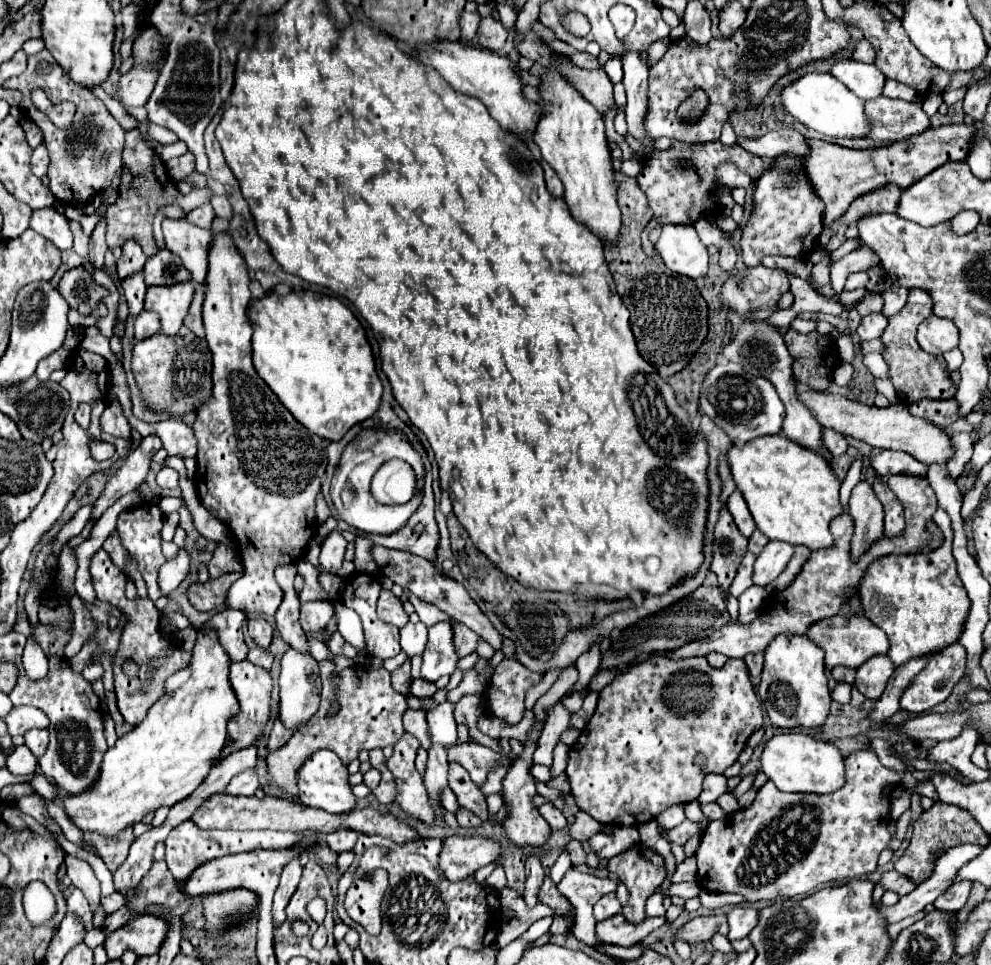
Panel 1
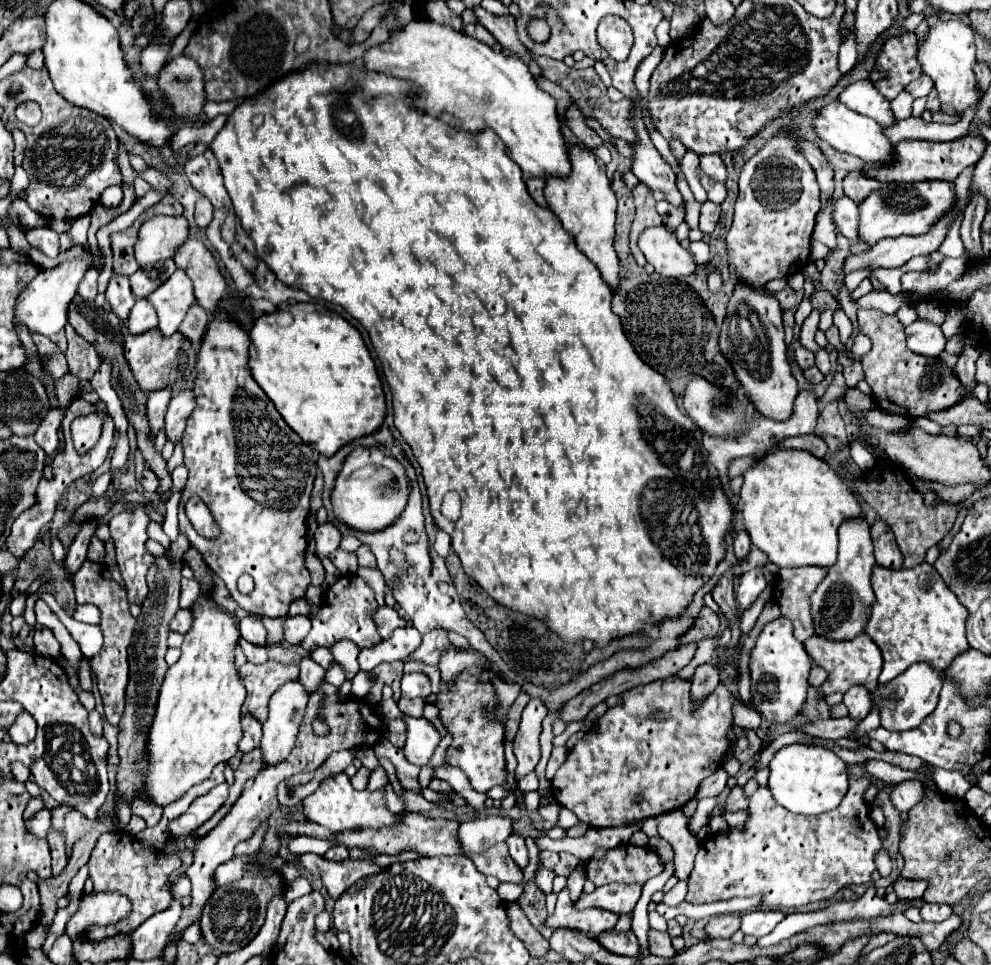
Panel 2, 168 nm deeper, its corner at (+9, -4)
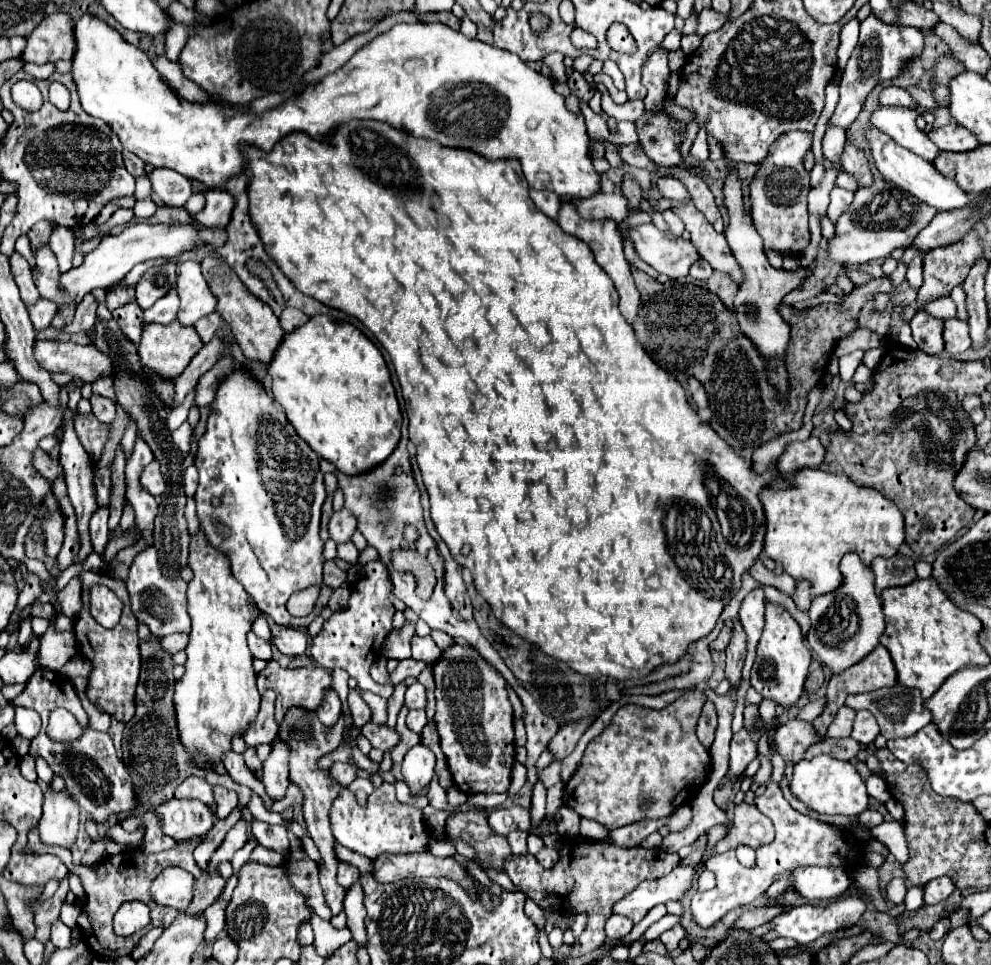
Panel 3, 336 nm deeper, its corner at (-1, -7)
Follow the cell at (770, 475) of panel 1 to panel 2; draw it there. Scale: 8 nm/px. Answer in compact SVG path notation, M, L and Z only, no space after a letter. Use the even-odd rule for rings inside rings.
M771 448L757 466L743 474L741 502L745 530L751 542L763 550L773 564L779 568L799 568L799 566L819 566L831 568L837 560L837 528L849 518L867 518L857 496L843 484L839 474L825 462L803 450Z

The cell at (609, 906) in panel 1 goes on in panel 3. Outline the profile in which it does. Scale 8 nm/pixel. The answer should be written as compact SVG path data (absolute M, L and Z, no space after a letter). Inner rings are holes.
M611 915L605 923L605 933L607 937L613 937L613 939L623 939L631 929L633 929L633 921L621 915Z

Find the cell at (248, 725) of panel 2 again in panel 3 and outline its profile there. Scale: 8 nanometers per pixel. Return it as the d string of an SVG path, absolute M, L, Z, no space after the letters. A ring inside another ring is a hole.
M265 691L263 699L261 699L259 715L257 715L253 727L249 727L247 735L243 735L243 739L245 739L245 743L249 747L257 747L257 745L263 745L263 743L271 743L271 739L279 731L279 727L277 727L277 723L273 719L273 705L275 705L273 691Z

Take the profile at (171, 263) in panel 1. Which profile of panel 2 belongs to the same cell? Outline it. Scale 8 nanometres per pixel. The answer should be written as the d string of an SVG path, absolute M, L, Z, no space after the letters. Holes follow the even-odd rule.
M171 258L149 264L145 268L139 268L133 276L129 276L131 292L135 294L135 298L147 298L155 288L159 288L165 280L169 280L169 276L175 272L175 268L177 266Z

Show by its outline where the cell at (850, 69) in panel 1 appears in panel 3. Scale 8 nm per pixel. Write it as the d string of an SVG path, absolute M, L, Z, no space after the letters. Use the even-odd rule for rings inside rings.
M879 105L873 113L871 113L871 123L885 131L889 137L893 137L897 143L901 143L901 147L921 155L927 161L933 161L939 153L937 147L933 147L933 143L929 143L929 139L925 139L925 133L917 129L915 119L917 119L917 111L915 109L905 109L905 107L883 107Z

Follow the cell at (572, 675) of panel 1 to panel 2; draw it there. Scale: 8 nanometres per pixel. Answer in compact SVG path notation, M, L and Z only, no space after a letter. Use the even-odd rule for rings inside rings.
M531 700L525 710L519 724L519 732L513 740L515 756L517 756L517 780L523 778L527 772L533 772L533 768L539 762L539 734L541 734L541 720L547 716L545 704L541 700Z

